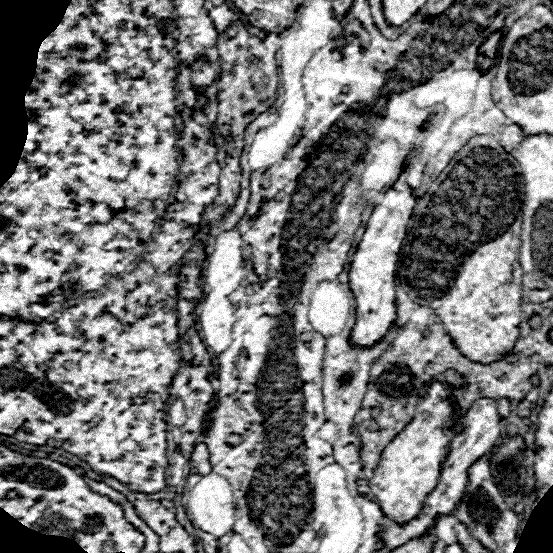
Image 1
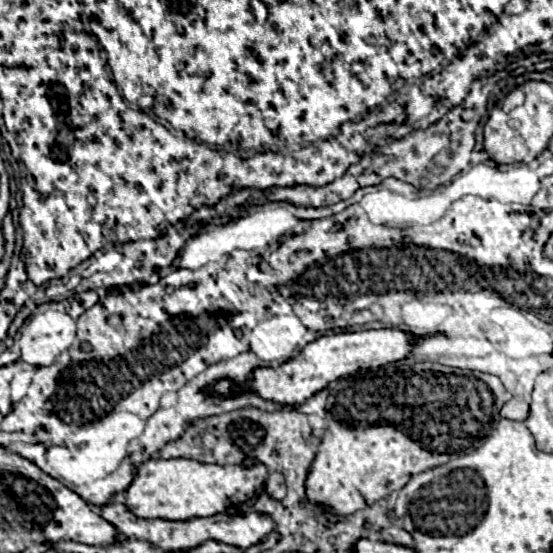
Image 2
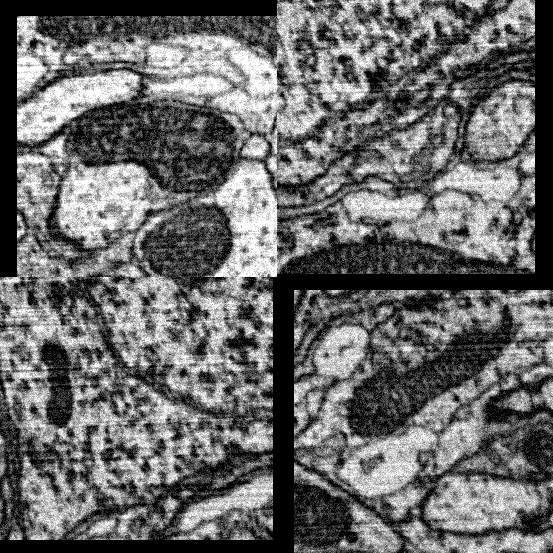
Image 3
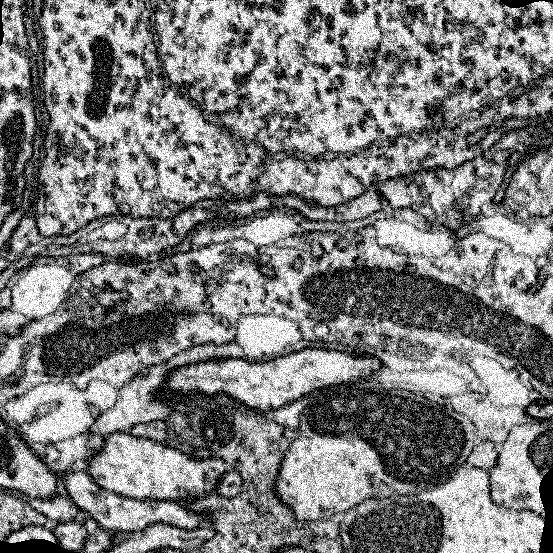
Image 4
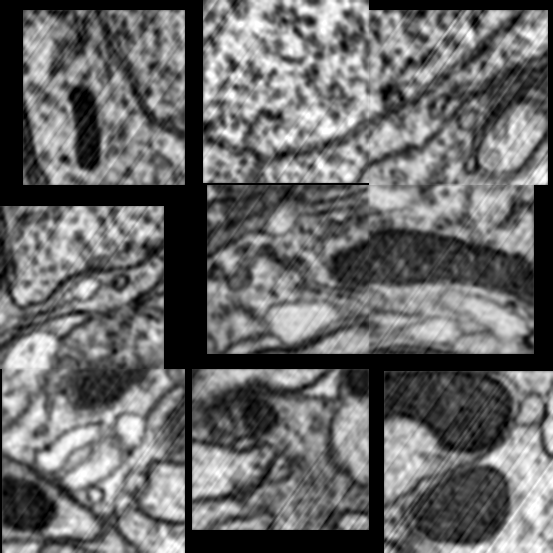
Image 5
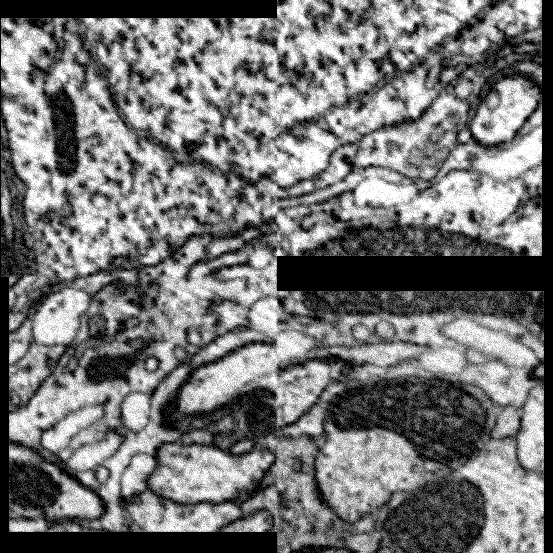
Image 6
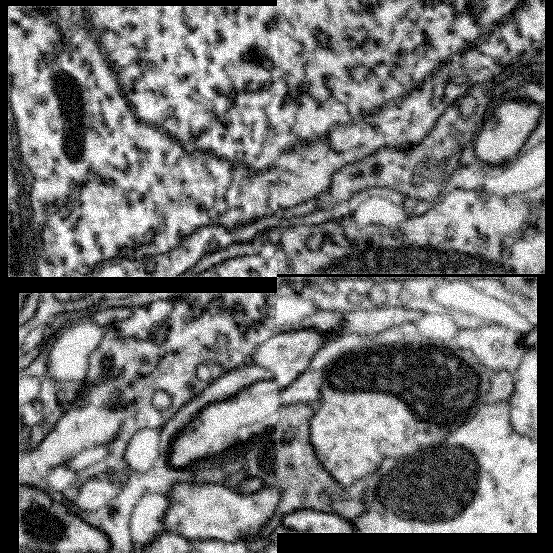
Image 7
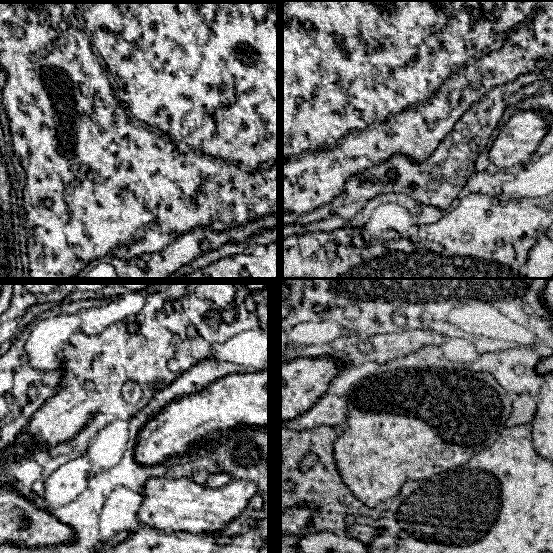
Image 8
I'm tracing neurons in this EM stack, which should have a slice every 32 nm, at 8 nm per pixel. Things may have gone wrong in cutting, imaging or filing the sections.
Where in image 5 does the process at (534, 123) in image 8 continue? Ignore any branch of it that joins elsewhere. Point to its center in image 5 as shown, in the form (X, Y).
(529, 122)

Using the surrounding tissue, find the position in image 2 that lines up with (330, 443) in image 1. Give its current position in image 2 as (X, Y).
(159, 406)

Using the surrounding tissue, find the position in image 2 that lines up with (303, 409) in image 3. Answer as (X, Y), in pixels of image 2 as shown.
(9, 396)

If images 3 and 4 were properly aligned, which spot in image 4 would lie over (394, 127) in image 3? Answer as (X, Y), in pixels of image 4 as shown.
(440, 161)

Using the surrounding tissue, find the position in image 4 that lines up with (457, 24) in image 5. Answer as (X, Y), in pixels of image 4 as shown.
(513, 59)

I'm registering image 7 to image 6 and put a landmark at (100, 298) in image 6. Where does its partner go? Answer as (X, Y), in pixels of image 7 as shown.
(111, 335)

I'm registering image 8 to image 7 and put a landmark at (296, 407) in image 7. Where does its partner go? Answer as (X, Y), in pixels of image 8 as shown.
(318, 431)

